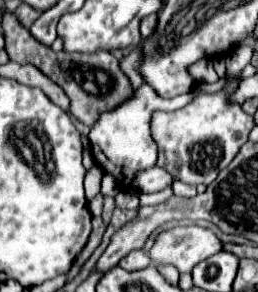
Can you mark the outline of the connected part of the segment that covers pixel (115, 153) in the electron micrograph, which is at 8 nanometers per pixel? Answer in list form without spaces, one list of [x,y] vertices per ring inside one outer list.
[[[147,84],[137,88],[131,100],[127,100],[125,104],[117,106],[111,112],[105,112],[97,120],[97,126],[91,128],[89,142],[91,142],[91,154],[95,164],[99,164],[107,174],[109,174],[109,164],[121,170],[123,172],[121,188],[129,190],[137,172],[153,168],[157,164],[157,146],[155,140],[151,140],[151,128],[149,128],[153,110],[167,110],[171,108],[171,104],[187,104],[189,100],[191,100],[189,94],[175,96],[175,98],[159,98],[159,94],[155,94],[155,90],[151,90],[151,86]]]

